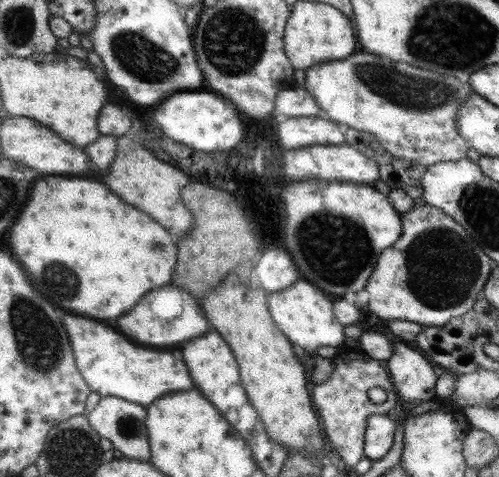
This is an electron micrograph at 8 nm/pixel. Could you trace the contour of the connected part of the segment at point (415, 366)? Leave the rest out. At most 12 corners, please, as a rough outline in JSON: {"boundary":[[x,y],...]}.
{"boundary":[[392,341],[389,381],[407,401],[435,397],[437,377],[419,350]]}

